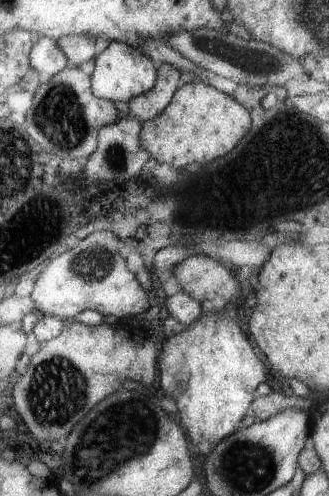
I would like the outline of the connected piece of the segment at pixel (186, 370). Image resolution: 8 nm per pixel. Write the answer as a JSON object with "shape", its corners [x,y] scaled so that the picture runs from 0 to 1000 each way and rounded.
{"shape":[[[638,629],[550,671],[508,679],[480,712],[480,772],[511,804],[535,804],[553,861],[614,911],[699,879],[766,813],[772,784],[802,770],[809,740],[736,679],[705,631]]]}

